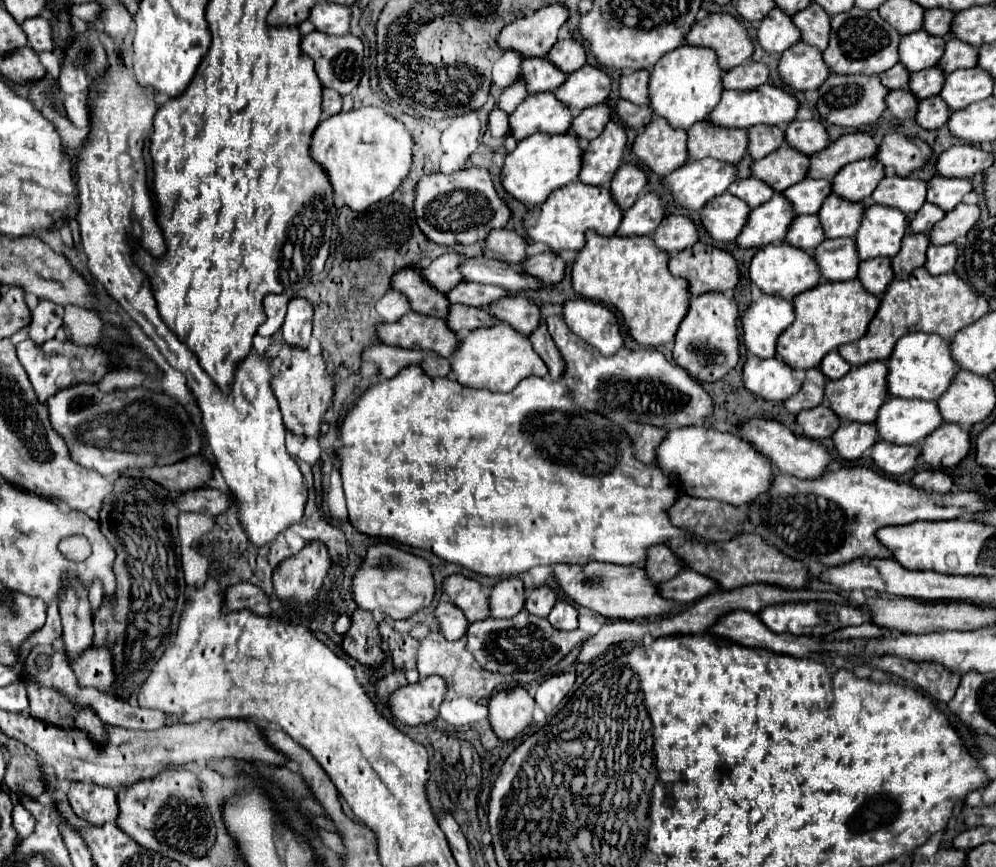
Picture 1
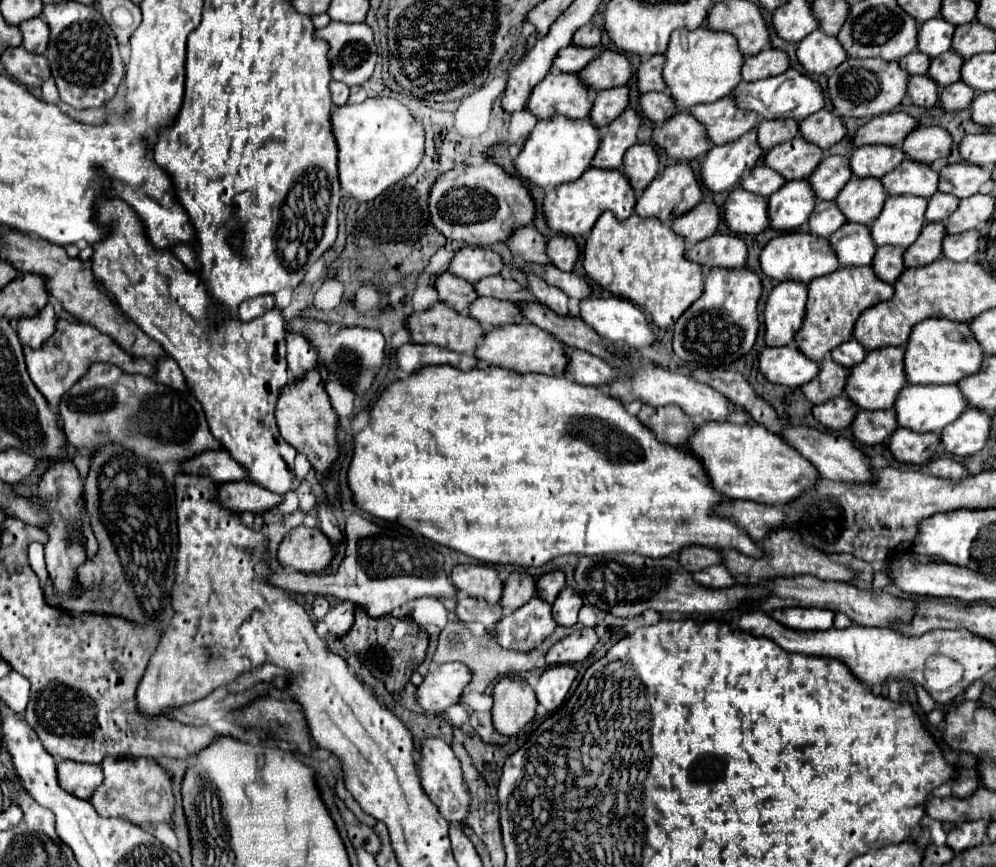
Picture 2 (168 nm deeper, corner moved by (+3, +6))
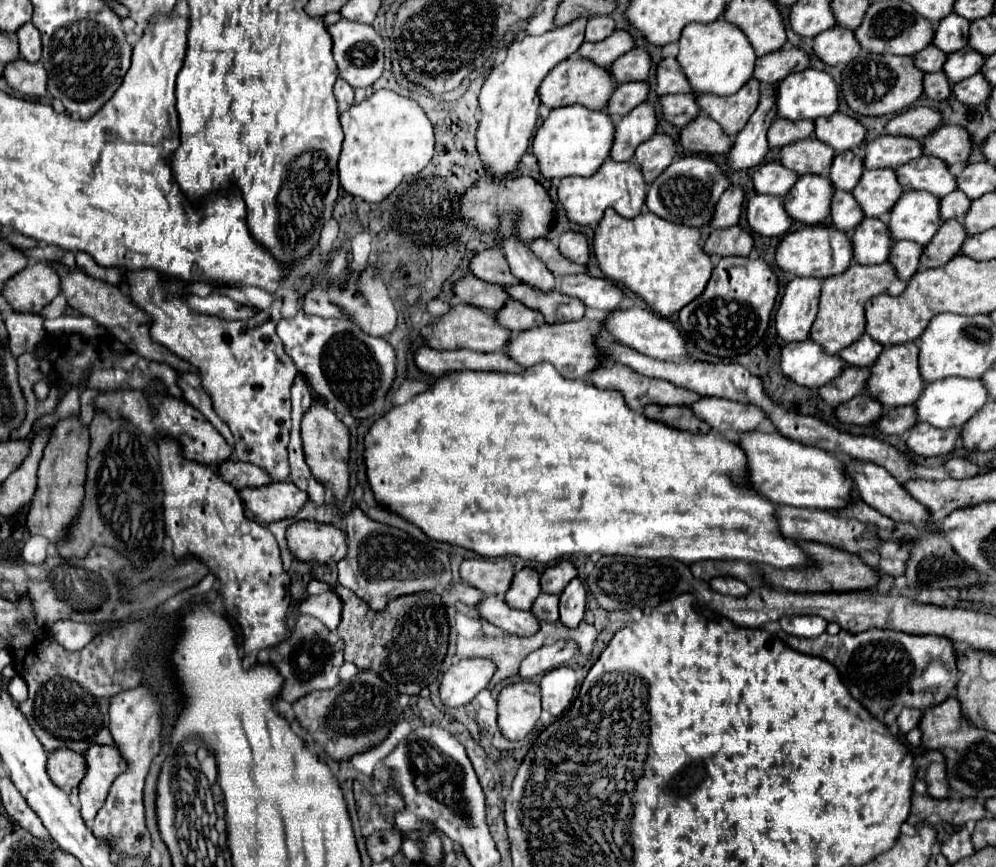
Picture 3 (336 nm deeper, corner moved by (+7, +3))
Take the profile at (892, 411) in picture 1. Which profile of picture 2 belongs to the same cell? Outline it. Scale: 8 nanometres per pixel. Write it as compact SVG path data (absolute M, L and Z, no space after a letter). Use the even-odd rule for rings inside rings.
M909 384L899 392L899 398L895 402L899 426L911 428L915 432L941 432L947 424L955 422L967 408L969 400L963 396L957 384L939 384L939 386Z

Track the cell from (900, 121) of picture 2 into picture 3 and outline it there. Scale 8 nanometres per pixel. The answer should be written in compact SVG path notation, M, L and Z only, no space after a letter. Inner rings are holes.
M911 107L897 117L893 117L885 125L887 135L895 137L911 137L911 139L923 139L929 135L931 129L937 129L941 125L939 113L929 107Z

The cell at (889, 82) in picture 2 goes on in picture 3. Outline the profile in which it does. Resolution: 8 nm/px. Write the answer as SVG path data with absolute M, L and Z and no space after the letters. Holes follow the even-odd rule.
M861 53L857 59L845 65L841 73L841 97L847 107L857 115L889 115L907 109L923 93L921 77L923 73L911 63L913 57L895 55L871 55Z

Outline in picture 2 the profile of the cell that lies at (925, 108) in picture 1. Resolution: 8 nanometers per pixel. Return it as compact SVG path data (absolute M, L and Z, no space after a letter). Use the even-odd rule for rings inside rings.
M955 82L947 88L941 88L941 106L945 110L965 110L965 108L969 108L975 94L977 92L967 88L967 84Z

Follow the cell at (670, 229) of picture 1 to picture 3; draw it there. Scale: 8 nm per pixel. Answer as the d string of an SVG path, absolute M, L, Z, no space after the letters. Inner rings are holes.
M729 187L719 203L715 205L715 213L711 217L711 221L703 227L707 231L717 231L717 229L729 229L733 225L737 225L741 211L743 211L743 189L741 187Z

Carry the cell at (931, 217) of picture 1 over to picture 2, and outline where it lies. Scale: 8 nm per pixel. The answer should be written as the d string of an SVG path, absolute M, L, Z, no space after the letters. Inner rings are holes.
M937 192L929 198L929 206L925 212L927 222L945 222L947 216L951 216L951 212L955 212L955 208L959 206L959 198L945 194L945 192Z

